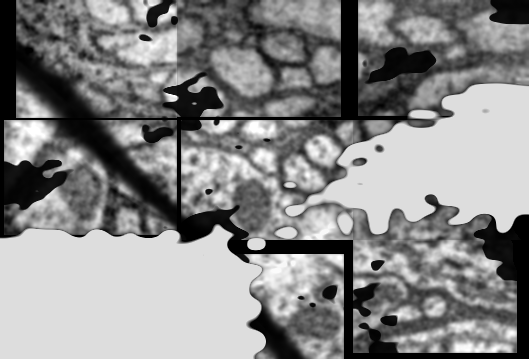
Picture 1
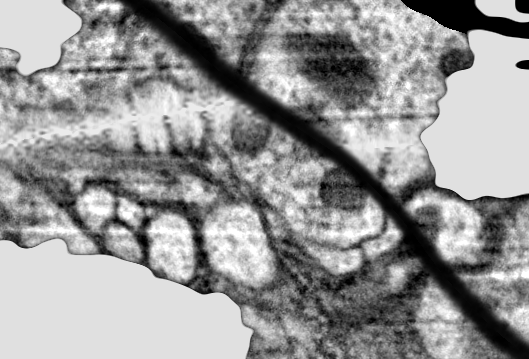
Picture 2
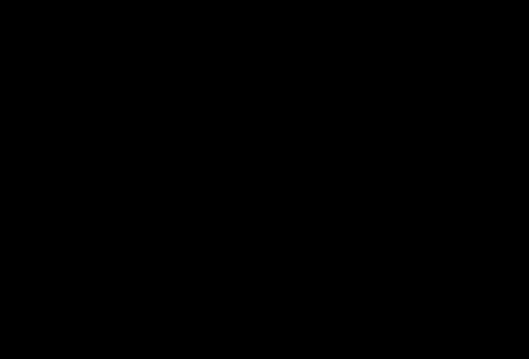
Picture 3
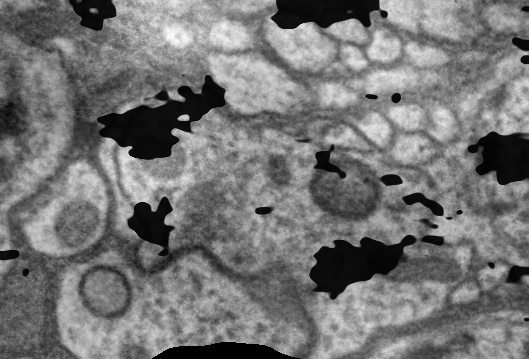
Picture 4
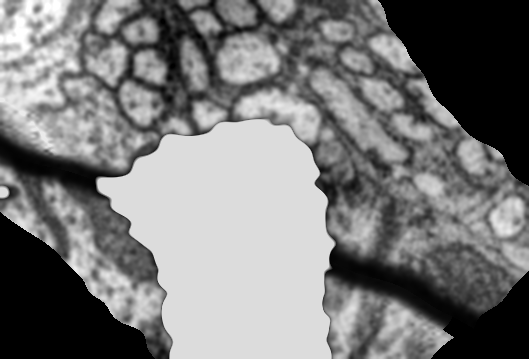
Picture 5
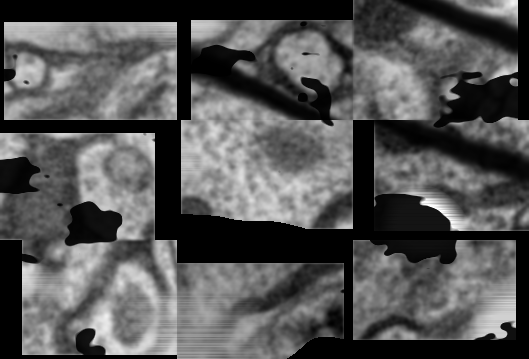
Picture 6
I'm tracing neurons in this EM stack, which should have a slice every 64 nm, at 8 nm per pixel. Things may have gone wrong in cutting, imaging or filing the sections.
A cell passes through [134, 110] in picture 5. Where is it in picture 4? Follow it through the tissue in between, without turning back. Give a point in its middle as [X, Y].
[341, 136]

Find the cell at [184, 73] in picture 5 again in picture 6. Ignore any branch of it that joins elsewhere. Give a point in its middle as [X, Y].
[16, 110]

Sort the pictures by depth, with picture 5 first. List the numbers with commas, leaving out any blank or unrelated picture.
5, 1, 2, 6, 4

